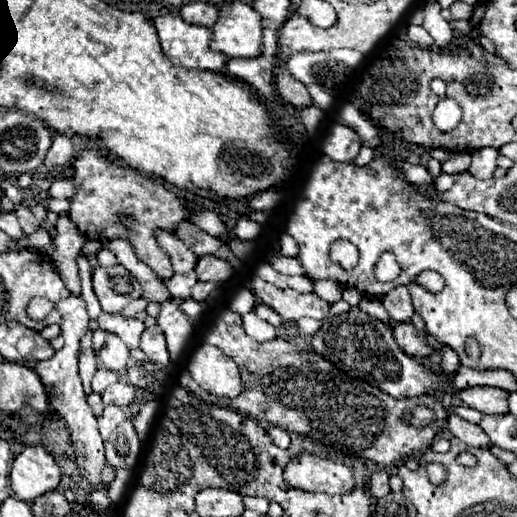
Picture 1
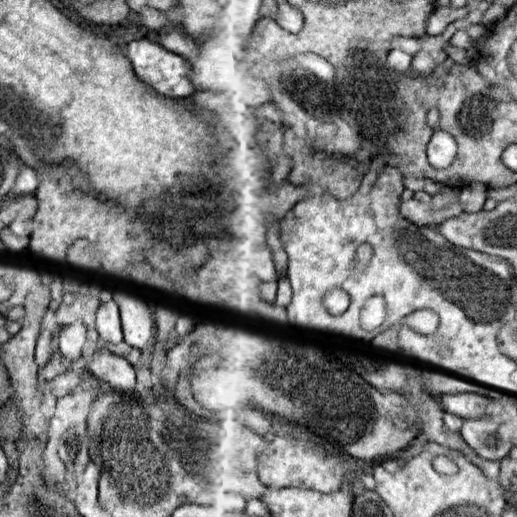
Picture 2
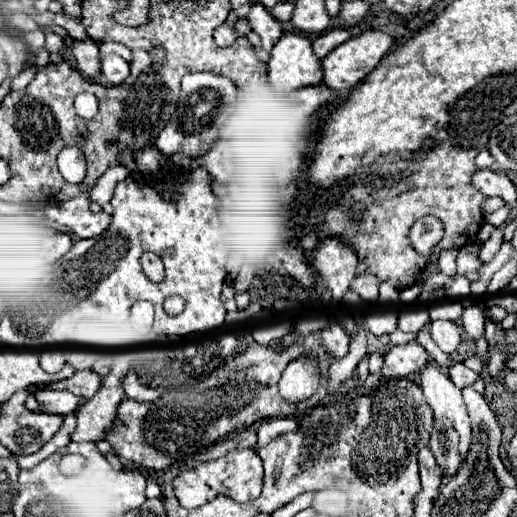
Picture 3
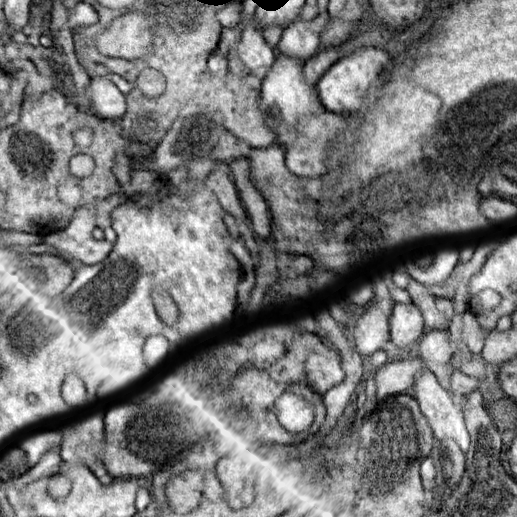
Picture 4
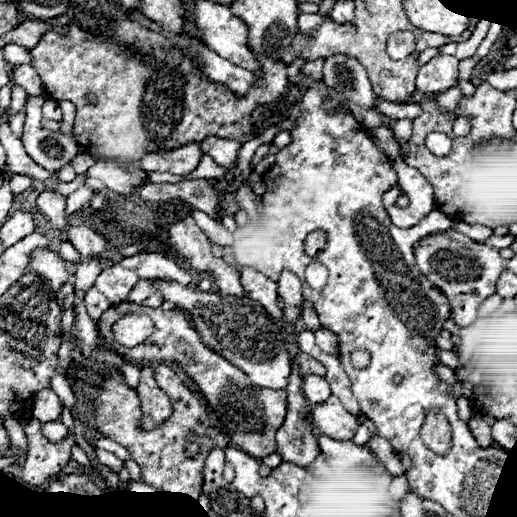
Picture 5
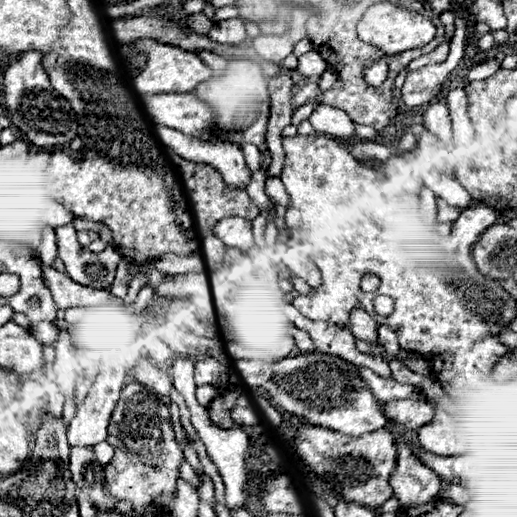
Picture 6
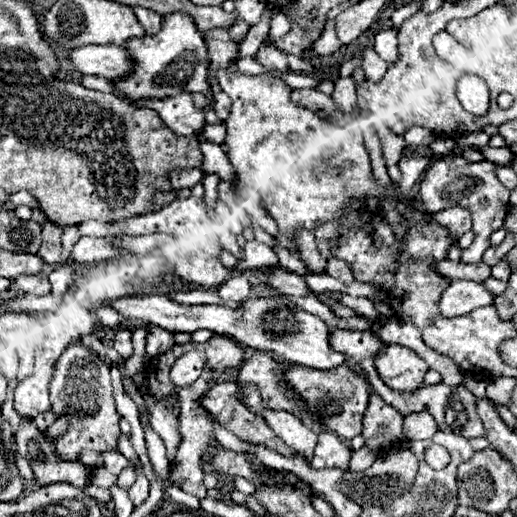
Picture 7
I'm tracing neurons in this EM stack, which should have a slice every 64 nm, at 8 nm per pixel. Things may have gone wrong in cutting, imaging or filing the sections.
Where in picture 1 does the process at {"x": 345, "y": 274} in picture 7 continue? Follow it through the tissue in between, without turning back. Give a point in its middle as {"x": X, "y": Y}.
{"x": 399, "y": 303}

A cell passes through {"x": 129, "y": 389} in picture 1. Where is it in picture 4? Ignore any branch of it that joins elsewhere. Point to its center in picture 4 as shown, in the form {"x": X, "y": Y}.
{"x": 461, "y": 384}

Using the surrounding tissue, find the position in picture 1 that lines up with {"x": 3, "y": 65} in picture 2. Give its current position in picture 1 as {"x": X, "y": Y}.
{"x": 37, "y": 47}

